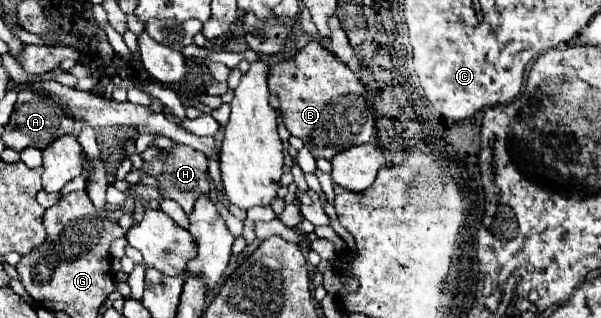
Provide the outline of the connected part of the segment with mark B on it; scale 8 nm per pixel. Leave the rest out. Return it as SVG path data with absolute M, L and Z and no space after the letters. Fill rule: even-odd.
M317 40L271 64L269 90L277 94L287 130L301 138L315 158L331 160L351 146L371 142L375 136L375 116L365 84Z

